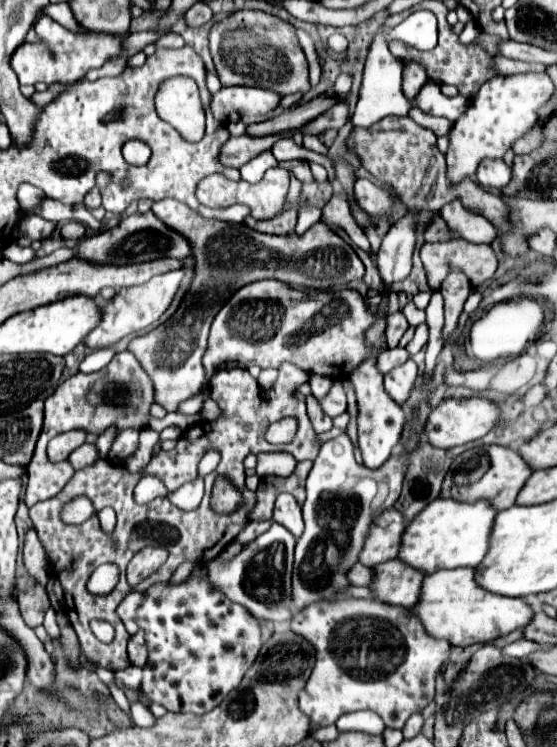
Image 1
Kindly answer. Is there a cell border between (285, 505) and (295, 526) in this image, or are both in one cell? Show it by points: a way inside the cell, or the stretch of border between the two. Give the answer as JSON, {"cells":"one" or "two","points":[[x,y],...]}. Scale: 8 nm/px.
{"cells":"one","points":[[287,516]]}

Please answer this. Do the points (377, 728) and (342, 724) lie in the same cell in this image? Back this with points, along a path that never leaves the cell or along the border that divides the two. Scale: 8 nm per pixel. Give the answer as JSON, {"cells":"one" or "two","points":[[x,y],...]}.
{"cells":"one","points":[[360,722]]}

